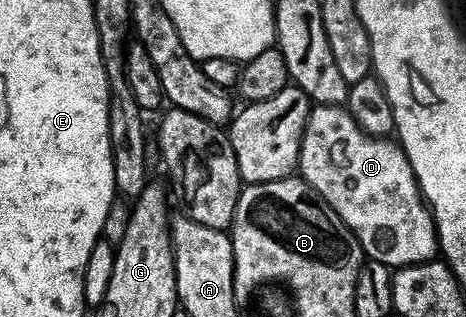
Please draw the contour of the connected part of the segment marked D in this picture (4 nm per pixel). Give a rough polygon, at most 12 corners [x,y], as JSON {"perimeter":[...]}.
{"perimeter":[[313,105],[298,174],[389,268],[437,257],[403,148]]}

